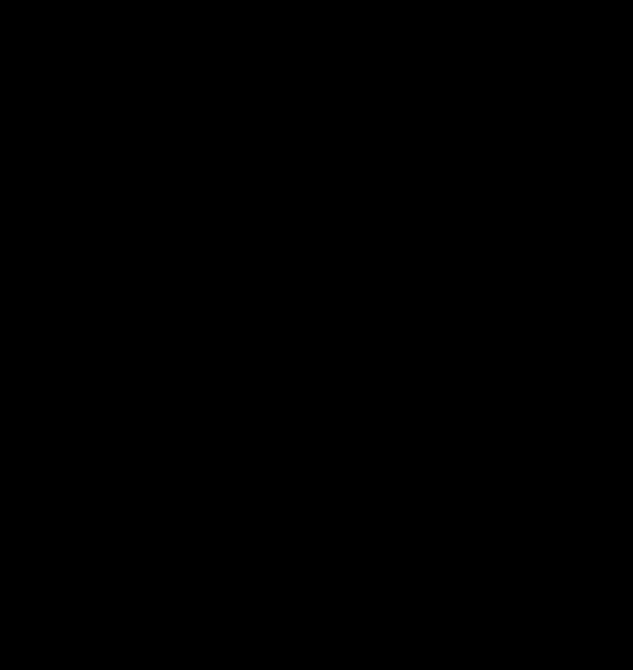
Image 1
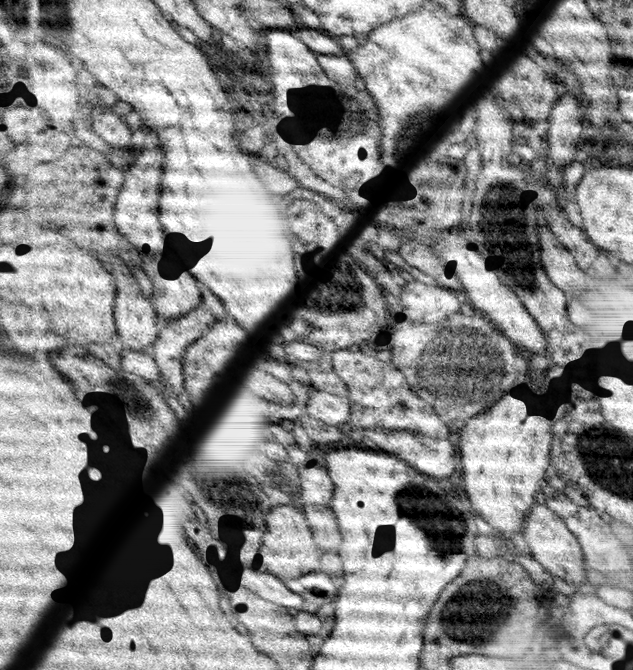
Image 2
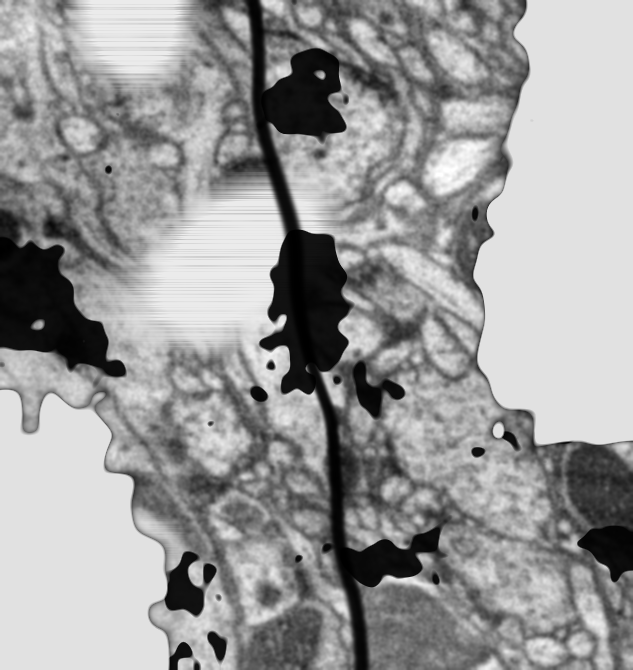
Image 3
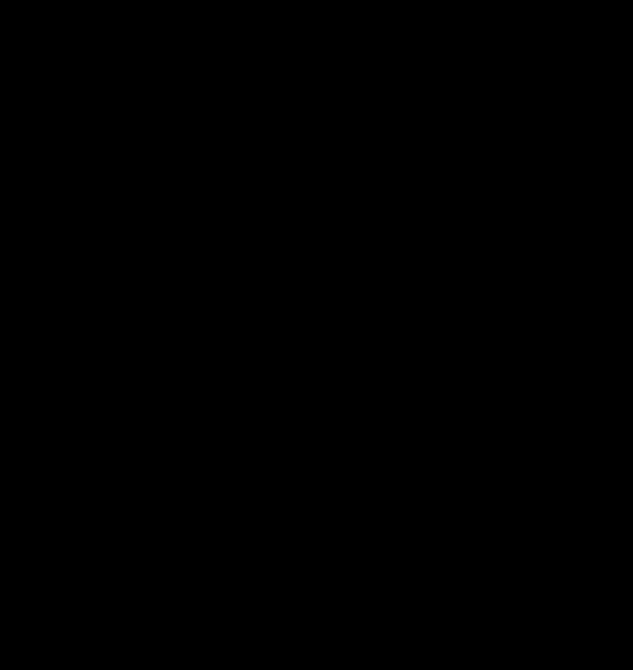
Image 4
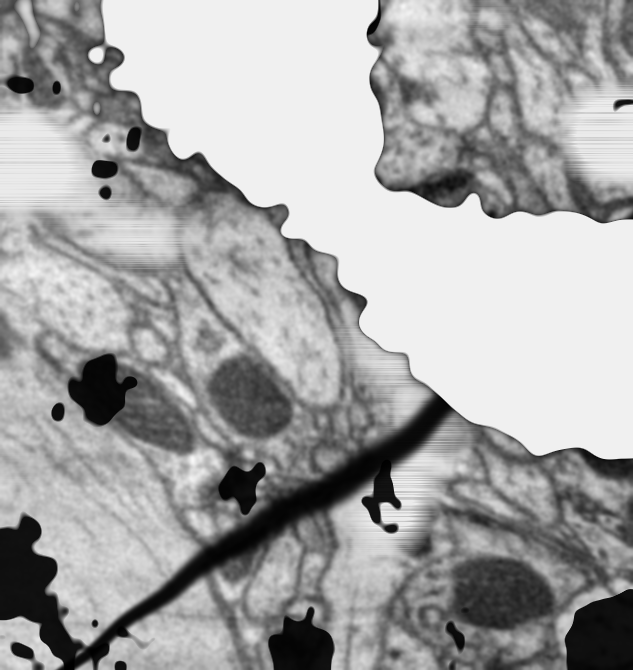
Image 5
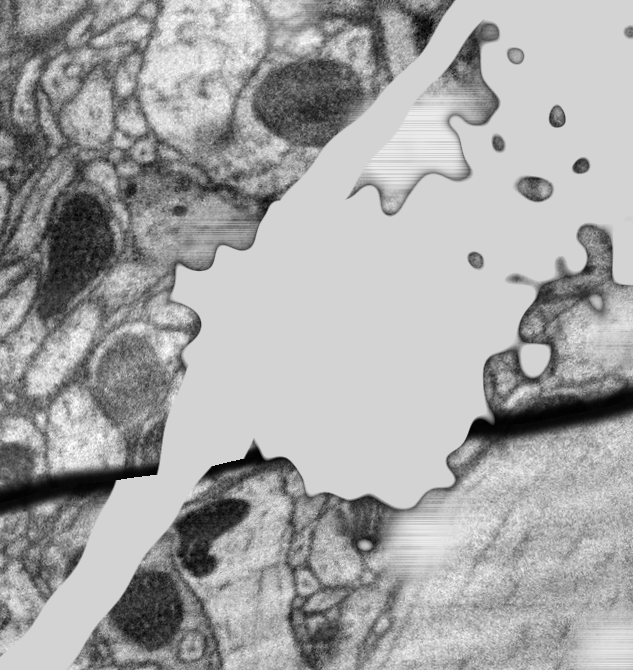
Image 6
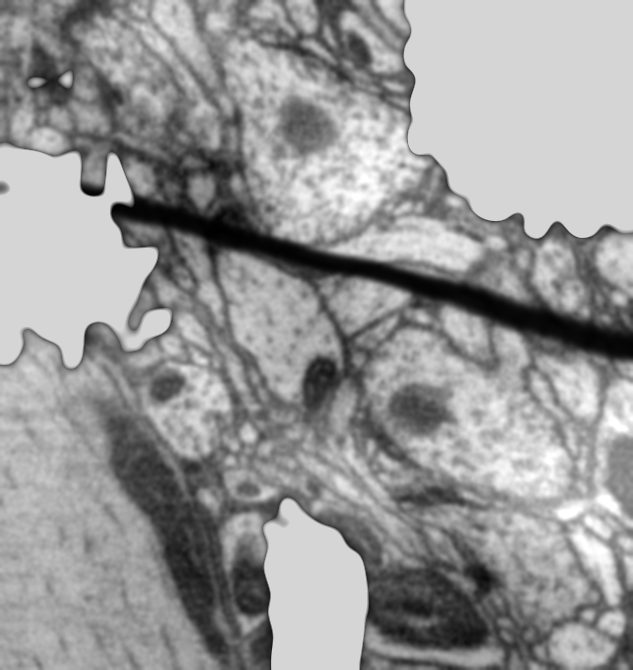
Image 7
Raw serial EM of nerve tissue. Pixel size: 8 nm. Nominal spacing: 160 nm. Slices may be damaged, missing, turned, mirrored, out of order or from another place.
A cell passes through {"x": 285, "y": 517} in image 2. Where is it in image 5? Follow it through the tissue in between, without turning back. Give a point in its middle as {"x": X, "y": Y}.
{"x": 276, "y": 583}

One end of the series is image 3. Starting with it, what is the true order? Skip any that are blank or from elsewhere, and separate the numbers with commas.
3, 7, 5, 6, 2

